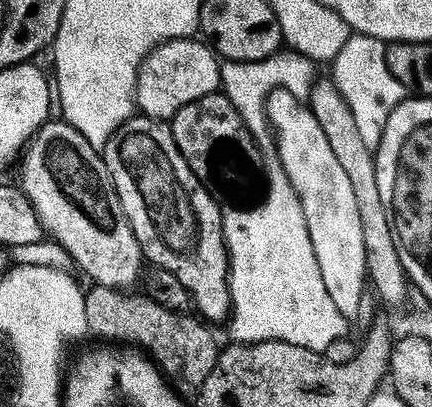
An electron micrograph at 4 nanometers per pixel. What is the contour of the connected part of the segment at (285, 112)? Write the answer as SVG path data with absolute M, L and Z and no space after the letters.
M287 89L270 90L266 95L265 103L266 118L270 120L272 139L274 135L274 141L278 144L276 161L284 167L302 204L308 235L312 239L312 251L316 255L320 275L324 275L324 287L328 287L328 295L332 298L332 303L336 303L336 307L347 319L352 319L357 315L362 292L368 288L364 227L360 223L360 207L356 203L356 191L352 187L352 179L348 179L348 171L340 167L340 159L336 159L336 151L332 151L332 143L328 143L328 135L320 131L320 123L316 123L316 115L309 104L291 95Z

